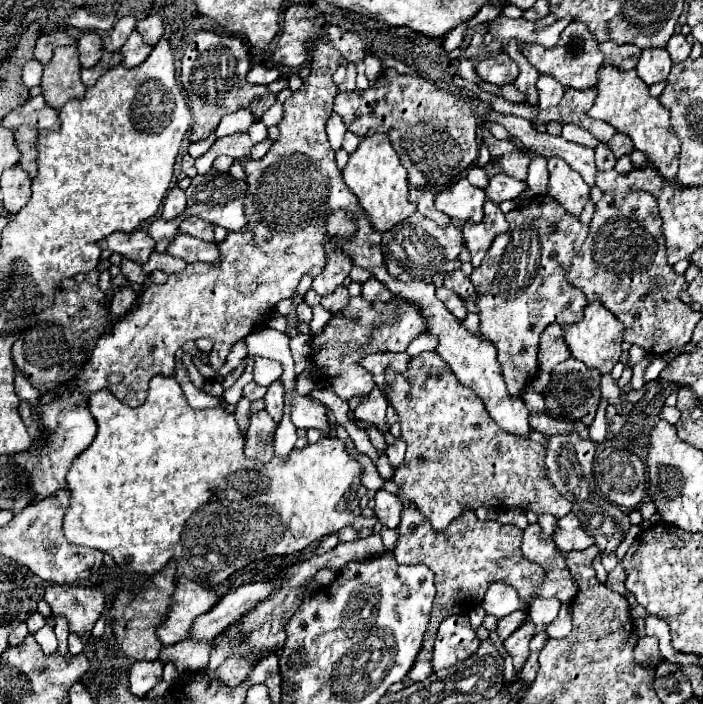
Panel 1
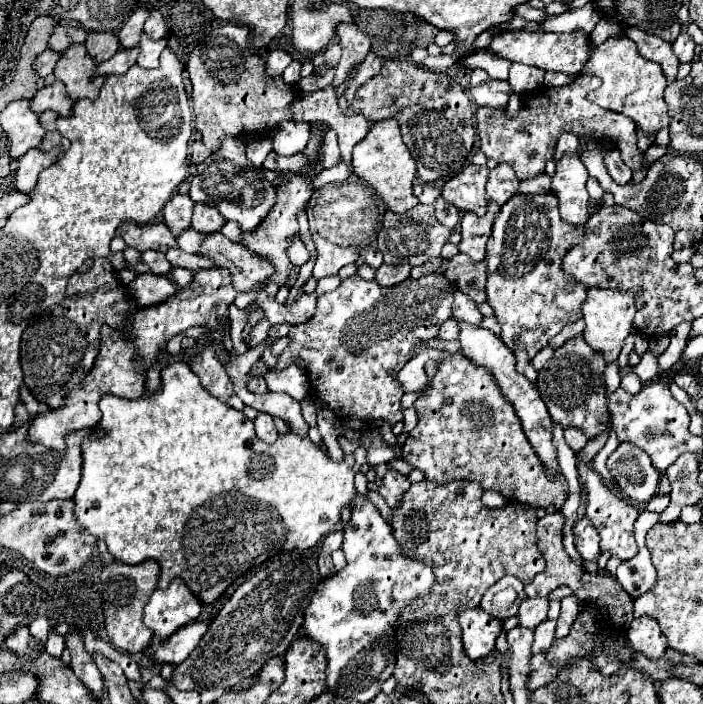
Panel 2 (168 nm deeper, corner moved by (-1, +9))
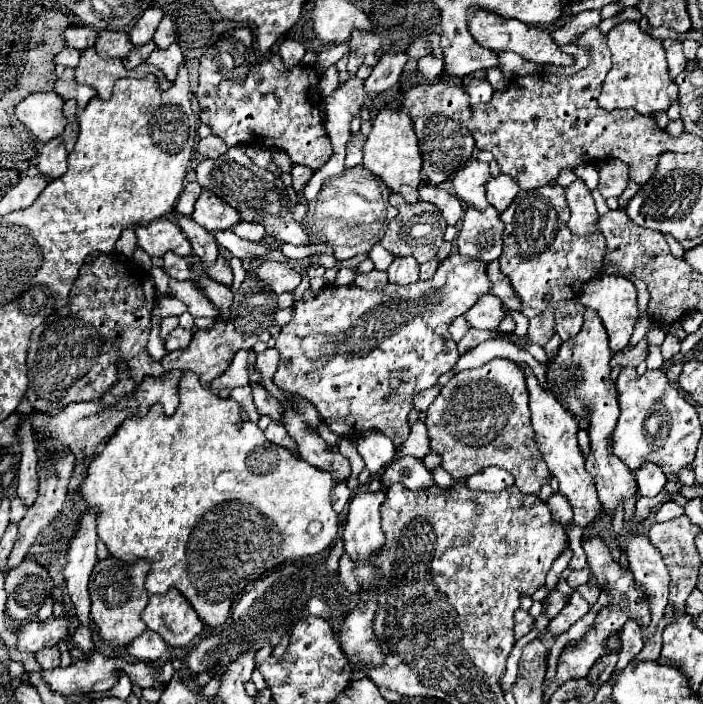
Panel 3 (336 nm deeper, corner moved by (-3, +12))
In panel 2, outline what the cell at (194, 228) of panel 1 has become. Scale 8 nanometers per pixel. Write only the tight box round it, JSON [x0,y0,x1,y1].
[191,203,225,233]

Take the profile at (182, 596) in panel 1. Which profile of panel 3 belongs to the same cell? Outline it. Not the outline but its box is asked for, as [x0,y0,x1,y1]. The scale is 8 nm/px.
[141,588,203,648]

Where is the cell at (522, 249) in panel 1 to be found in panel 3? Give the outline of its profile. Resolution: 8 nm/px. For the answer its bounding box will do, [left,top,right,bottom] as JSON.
[499,186,605,346]

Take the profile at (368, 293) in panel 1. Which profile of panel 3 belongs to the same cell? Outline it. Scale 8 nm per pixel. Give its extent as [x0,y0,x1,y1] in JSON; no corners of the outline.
[387,256,419,284]

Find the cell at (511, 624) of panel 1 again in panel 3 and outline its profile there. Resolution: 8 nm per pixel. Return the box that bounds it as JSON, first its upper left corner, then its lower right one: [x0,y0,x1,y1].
[543,590,569,618]

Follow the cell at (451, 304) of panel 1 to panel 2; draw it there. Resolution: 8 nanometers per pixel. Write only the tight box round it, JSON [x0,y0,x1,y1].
[453,291,483,325]

